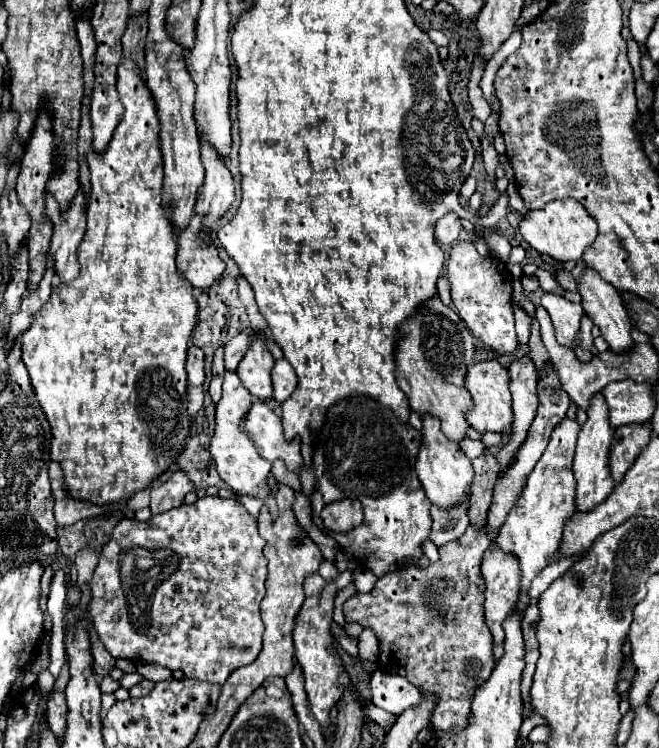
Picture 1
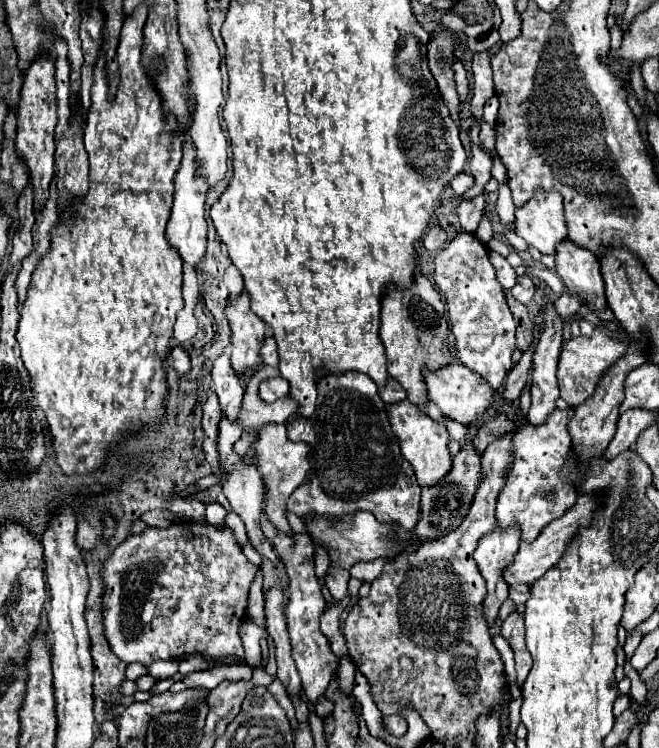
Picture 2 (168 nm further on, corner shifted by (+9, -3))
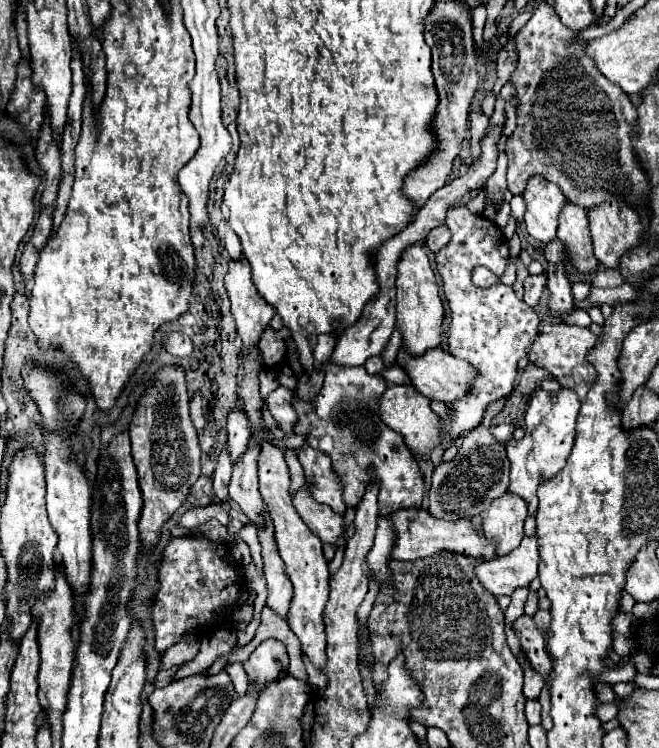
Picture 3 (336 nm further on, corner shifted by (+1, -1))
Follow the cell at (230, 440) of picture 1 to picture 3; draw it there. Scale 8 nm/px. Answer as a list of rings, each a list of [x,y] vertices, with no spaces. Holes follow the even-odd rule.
[[[270,518],[266,520],[266,530],[258,532],[258,536],[262,544],[264,572],[266,572],[266,584],[268,584],[266,604],[286,620],[288,606],[292,600],[292,584],[288,576],[284,574],[284,562],[280,560],[278,550],[274,546],[274,526],[270,524]]]

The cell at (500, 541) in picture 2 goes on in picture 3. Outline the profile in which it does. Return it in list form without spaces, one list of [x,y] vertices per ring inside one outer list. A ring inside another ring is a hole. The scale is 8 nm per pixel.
[[[506,492],[504,496],[492,500],[490,508],[482,512],[480,522],[486,538],[496,544],[498,556],[506,556],[524,538],[524,520],[528,514],[528,504],[520,496]]]

